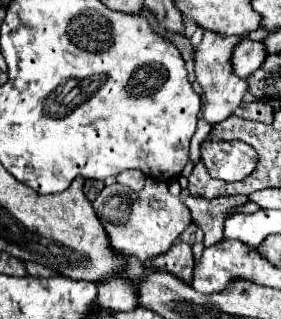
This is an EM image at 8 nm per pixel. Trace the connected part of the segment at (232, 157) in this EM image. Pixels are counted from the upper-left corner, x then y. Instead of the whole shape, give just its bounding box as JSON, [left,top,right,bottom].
[201,141,257,181]

